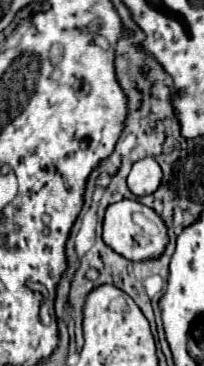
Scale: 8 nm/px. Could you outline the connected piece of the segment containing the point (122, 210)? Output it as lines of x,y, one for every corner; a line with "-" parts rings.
123,199
119,203
113,203
105,211
105,221
103,221
103,241
123,255
129,261
149,261
149,259
159,259
161,253
165,251
165,245
169,243
167,239
167,229
165,223
153,209
141,205
139,201

